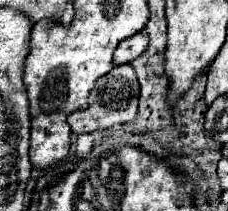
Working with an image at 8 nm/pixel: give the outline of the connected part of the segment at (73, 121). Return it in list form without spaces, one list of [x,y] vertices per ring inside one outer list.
[[[118,65],[110,73],[106,73],[102,79],[96,81],[88,97],[90,107],[70,113],[68,125],[72,127],[76,135],[80,135],[80,133],[92,133],[98,129],[108,129],[108,127],[114,127],[116,123],[130,123],[136,119],[138,97],[140,97],[140,85],[138,85],[134,69],[130,65]]]

